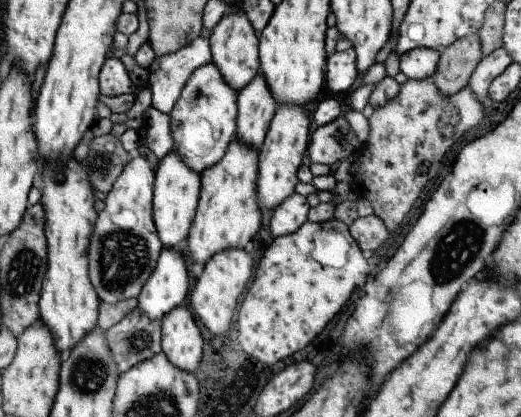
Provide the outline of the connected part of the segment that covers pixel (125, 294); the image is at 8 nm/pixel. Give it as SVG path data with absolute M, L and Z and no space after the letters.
M137 154L129 162L105 195L104 208L97 214L88 238L86 260L88 280L99 302L114 304L136 298L151 276L162 244L152 224L152 184L154 174L151 164Z

